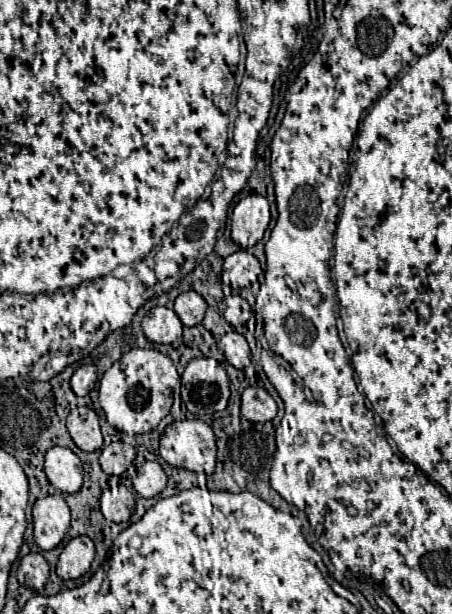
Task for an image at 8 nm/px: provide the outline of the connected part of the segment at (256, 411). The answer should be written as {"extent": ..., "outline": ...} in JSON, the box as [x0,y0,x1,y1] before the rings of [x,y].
{"extent":[241,387,277,423],"outline":[[[247,387],[241,395],[241,415],[253,423],[265,423],[277,415],[277,403],[263,387]]]}

